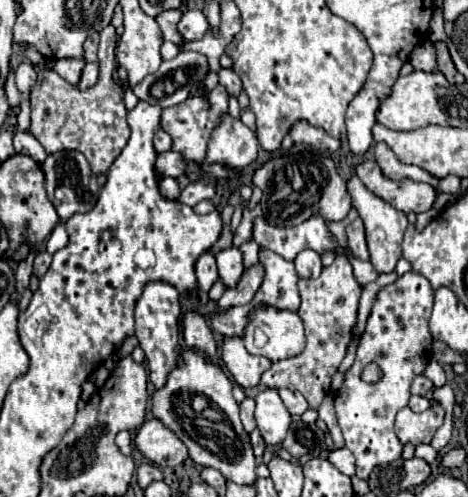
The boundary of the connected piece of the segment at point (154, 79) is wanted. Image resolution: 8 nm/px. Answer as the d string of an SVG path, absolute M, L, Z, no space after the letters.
M181 51L175 59L163 61L161 67L147 75L133 93L151 105L171 107L187 99L193 85L209 73L209 61L203 53Z

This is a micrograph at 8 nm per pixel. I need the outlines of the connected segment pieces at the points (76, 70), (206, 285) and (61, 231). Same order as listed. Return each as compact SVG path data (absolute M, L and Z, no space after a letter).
M61 59L61 61L53 61L53 71L59 73L67 83L77 85L81 81L81 71L83 71L85 61L69 61L69 59Z
M205 251L197 263L195 263L195 275L197 275L197 285L203 291L209 291L213 281L217 279L217 265L213 261L213 253Z
M57 225L57 227L51 231L49 239L47 239L47 251L53 255L55 251L63 249L67 243L69 243L69 235L67 235L65 227L63 227L63 225Z

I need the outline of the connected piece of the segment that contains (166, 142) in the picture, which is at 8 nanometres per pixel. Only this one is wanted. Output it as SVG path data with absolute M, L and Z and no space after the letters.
M157 129L155 139L153 139L153 145L155 145L155 151L159 151L159 153L169 151L171 149L171 137L163 129Z

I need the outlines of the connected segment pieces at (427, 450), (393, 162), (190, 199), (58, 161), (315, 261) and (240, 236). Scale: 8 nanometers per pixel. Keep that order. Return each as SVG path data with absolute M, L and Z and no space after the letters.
M421 443L421 445L415 449L415 455L417 455L419 459L427 461L427 463L433 463L433 461L435 461L435 457L437 457L437 451L435 451L431 445Z
M383 141L375 143L375 161L377 161L377 165L381 167L383 175L389 177L389 179L399 181L399 179L409 177L409 179L413 179L413 181L429 183L429 185L433 185L433 187L439 191L439 187L437 187L439 179L437 179L437 177L429 175L427 171L423 171L423 169L417 167L417 165L409 165L409 163L399 161L399 157L397 157L397 155L389 149L389 145L383 143Z
M189 183L181 195L179 195L179 201L185 203L185 205L195 205L199 203L201 199L213 199L215 197L215 187L213 185L205 185L205 183Z
M57 151L47 155L47 159L41 163L41 169L45 173L45 189L47 195L51 199L51 203L55 205L59 217L63 219L63 223L73 215L73 213L87 213L89 209L93 209L93 205L97 203L97 193L99 193L99 185L97 185L97 177L93 175L87 159L83 153L79 151Z
M303 249L297 257L295 257L295 269L299 273L299 277L319 277L323 265L321 265L321 255L313 249Z
M259 204L252 210L245 208L243 210L242 220L233 235L233 244L240 246L249 241L252 237L253 220L256 217L262 216L262 209L259 209Z

